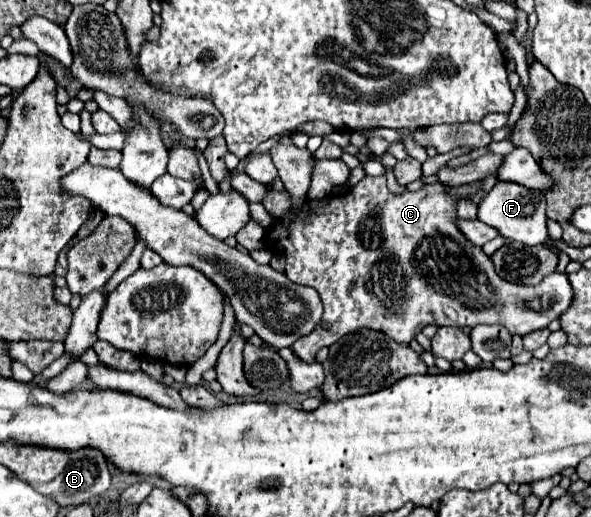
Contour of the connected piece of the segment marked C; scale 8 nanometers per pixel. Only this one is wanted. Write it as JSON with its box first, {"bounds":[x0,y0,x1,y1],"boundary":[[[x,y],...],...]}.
{"bounds":[263,173,573,361],"boundary":[[[489,173],[479,183],[481,189],[471,195],[453,195],[449,193],[449,187],[441,183],[425,185],[415,193],[405,191],[397,195],[387,189],[385,175],[363,177],[355,187],[351,187],[343,195],[329,195],[317,201],[305,201],[297,213],[297,219],[289,227],[283,225],[283,217],[289,211],[287,191],[275,193],[273,189],[269,189],[269,193],[263,199],[263,205],[275,217],[275,221],[269,225],[269,229],[265,229],[267,243],[281,255],[285,255],[285,275],[293,283],[317,289],[325,307],[321,323],[307,337],[297,339],[293,351],[303,361],[315,361],[315,355],[321,347],[333,345],[343,335],[359,327],[373,327],[387,333],[391,339],[399,343],[409,343],[415,337],[415,333],[419,333],[429,323],[451,327],[501,323],[511,331],[511,335],[527,335],[531,331],[547,327],[553,319],[559,319],[561,313],[565,313],[573,303],[573,287],[569,285],[567,273],[555,271],[535,287],[513,285],[509,281],[503,281],[495,273],[491,257],[485,255],[481,247],[471,245],[471,241],[465,241],[461,229],[457,229],[457,203],[461,199],[479,203],[485,197],[485,193],[497,183],[497,175]]]}

